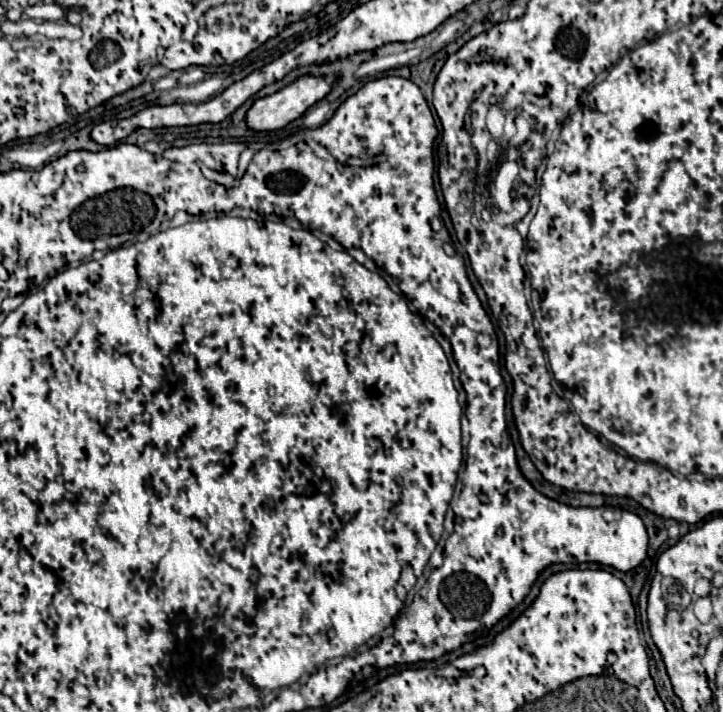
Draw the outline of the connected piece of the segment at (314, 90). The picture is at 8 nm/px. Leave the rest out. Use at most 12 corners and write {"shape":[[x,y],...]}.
{"shape":[[299,76],[255,100],[253,130],[279,130],[323,100],[335,82]]}

